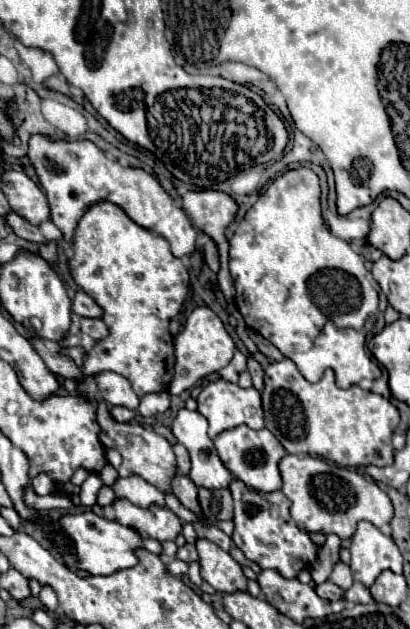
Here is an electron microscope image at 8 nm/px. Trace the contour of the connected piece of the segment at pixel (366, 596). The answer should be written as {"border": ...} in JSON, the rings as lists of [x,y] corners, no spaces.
{"border":[[[355,581],[349,591],[345,591],[345,599],[353,601],[353,603],[371,603],[373,601],[369,587],[359,585],[359,581]]]}

